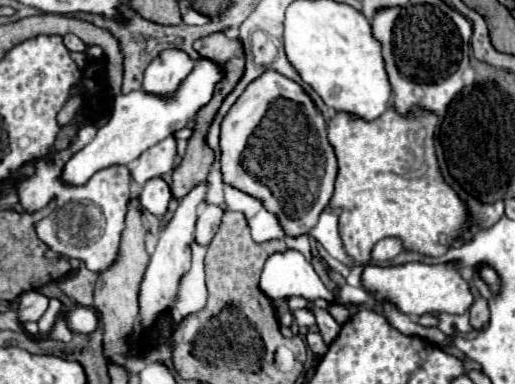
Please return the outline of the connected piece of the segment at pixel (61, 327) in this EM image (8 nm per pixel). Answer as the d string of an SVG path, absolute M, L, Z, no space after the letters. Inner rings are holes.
M66 307L62 309L62 317L60 317L60 321L54 325L54 329L52 329L52 333L50 333L50 339L56 339L56 341L70 341L72 331L68 329L64 315L66 315Z

